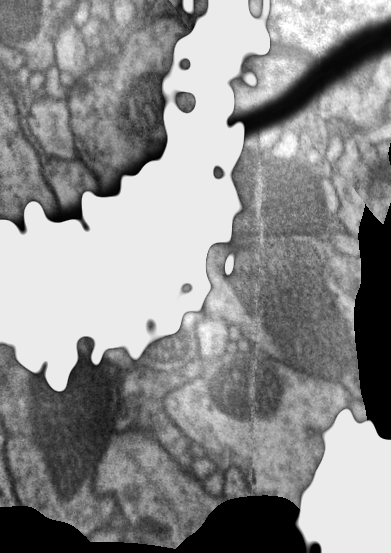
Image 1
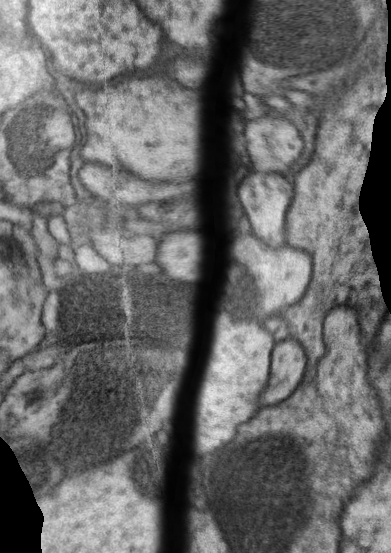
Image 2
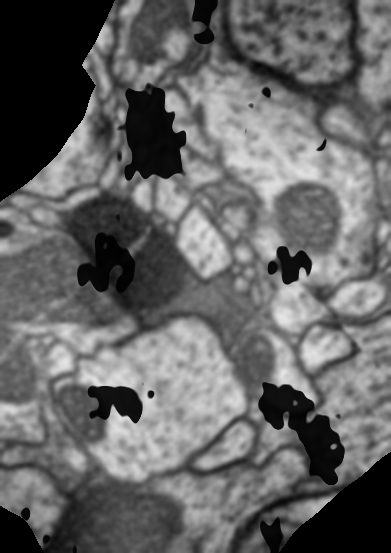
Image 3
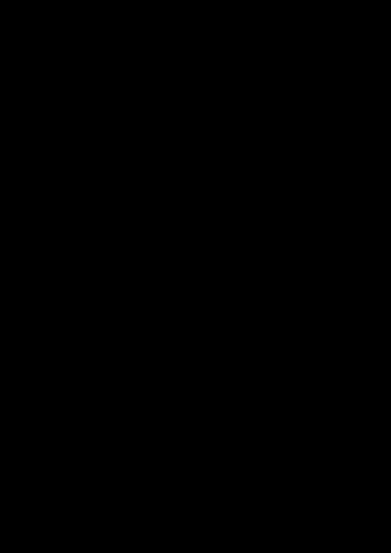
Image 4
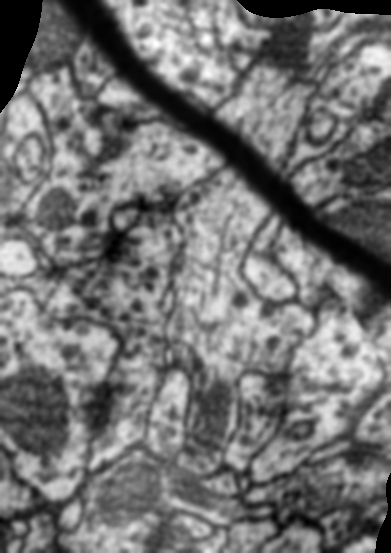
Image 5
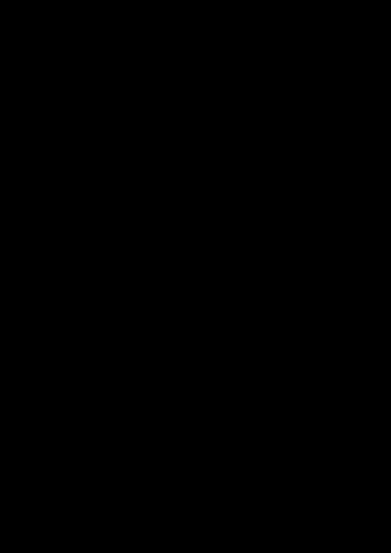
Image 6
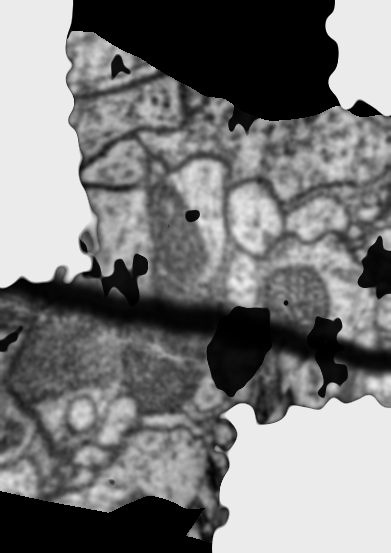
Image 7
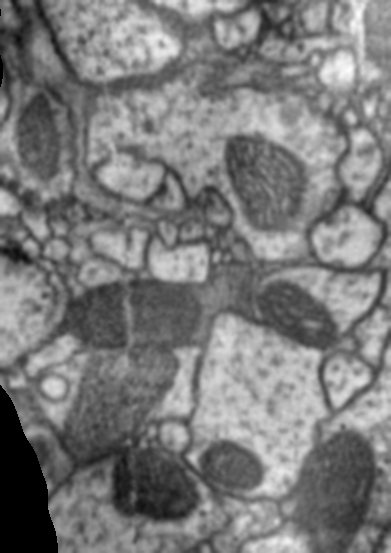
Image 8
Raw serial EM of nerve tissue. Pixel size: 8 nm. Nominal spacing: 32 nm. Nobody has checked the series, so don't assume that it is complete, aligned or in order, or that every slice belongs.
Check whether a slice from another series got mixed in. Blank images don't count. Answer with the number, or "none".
5

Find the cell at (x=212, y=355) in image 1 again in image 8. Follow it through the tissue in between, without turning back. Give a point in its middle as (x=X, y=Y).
(x=174, y=438)

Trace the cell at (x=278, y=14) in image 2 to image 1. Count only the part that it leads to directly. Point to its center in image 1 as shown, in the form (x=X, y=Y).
(x=24, y=1)

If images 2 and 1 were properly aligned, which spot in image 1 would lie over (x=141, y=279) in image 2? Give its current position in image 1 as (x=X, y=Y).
(x=245, y=164)

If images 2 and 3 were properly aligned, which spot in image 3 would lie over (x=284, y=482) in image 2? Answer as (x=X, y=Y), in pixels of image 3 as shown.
(x=136, y=548)

